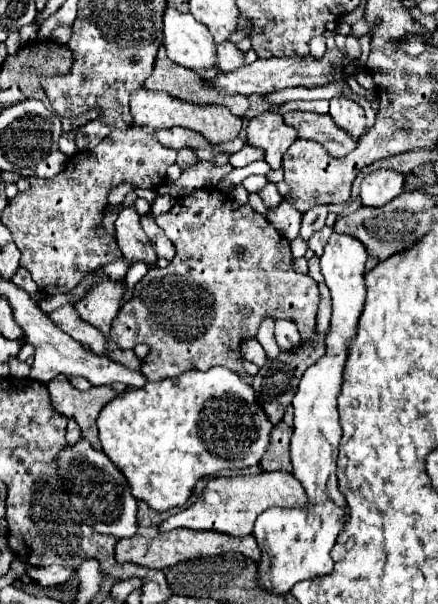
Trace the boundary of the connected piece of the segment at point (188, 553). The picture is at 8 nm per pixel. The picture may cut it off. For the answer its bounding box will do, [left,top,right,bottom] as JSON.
[116,501,262,569]

